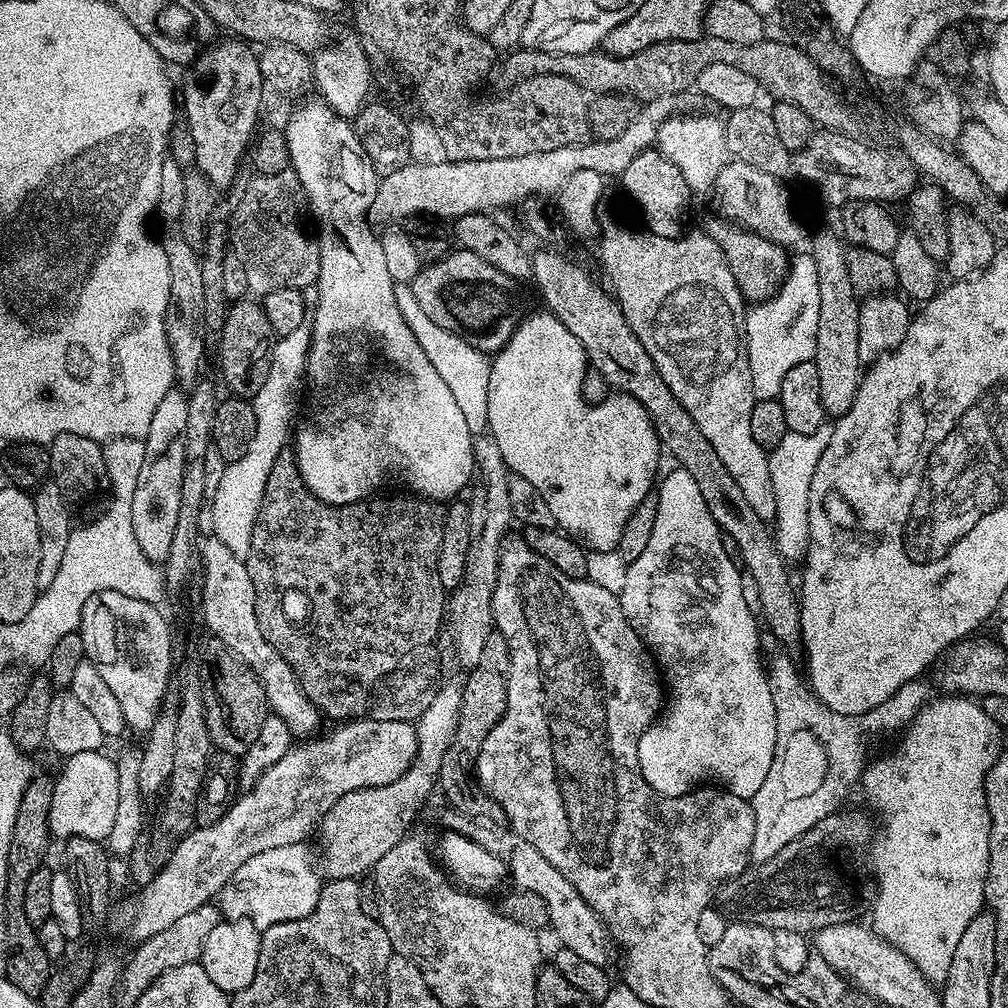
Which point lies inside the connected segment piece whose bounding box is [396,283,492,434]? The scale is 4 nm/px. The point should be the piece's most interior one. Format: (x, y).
(466, 371)

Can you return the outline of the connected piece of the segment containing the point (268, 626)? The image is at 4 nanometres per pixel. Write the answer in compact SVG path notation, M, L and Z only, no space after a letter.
M281 458L277 460L274 470L270 470L270 478L266 478L266 488L262 498L262 506L258 510L256 529L250 542L250 554L247 558L250 582L254 582L254 602L256 603L256 617L258 626L262 630L264 640L288 665L291 666L296 681L302 686L306 698L325 717L332 722L347 722L359 717L359 710L363 708L365 691L369 684L376 680L382 672L396 661L396 657L403 657L413 653L421 646L428 646L432 639L441 635L445 619L446 589L438 578L438 550L442 546L442 530L444 529L445 509L435 500L425 500L415 494L404 496L388 496L385 500L369 498L359 500L357 504L328 504L324 500L312 495L312 492L302 482L300 471L296 469L295 459Z

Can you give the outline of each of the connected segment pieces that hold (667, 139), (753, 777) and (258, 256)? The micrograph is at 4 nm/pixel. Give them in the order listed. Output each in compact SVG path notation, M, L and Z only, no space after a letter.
M675 114L662 123L656 138L658 150L676 167L678 174L686 178L689 193L713 191L718 174L724 168L729 155L724 137L724 125L712 116Z
M677 467L675 471L670 473L665 480L663 477L659 481L658 518L654 518L654 531L650 534L650 542L647 544L646 550L642 550L642 555L628 566L626 586L622 586L622 590L618 594L620 605L630 626L640 635L640 641L644 643L644 647L648 649L653 661L658 665L663 683L666 685L666 703L638 742L638 762L648 785L663 796L682 796L705 782L715 782L738 798L751 801L752 796L758 794L762 782L766 782L766 773L770 771L770 762L774 762L774 746L776 745L774 698L770 698L770 682L760 646L762 628L758 623L758 617L750 613L749 607L746 606L742 595L741 569L736 562L726 556L726 550L722 550L721 530L706 506L706 498L702 498L702 490L698 490L698 482L694 482L694 478L685 468Z
M291 170L269 176L256 174L253 177L247 181L242 202L238 204L238 208L234 210L230 219L230 248L242 260L242 265L246 268L249 293L263 298L270 290L304 289L306 286L315 284L320 273L320 245L314 239L313 233L312 236L308 233L310 216L306 211L306 197L302 182Z

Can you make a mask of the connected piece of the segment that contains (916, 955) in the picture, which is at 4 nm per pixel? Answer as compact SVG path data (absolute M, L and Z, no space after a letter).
M950 694L944 699L946 700L934 701L935 699L933 699L931 702L925 703L924 707L917 712L916 717L912 719L910 727L903 733L905 736L901 738L900 745L889 756L884 756L881 760L873 759L862 773L864 796L868 799L869 804L867 807L873 813L880 812L880 820L884 823L884 829L881 832L879 829L875 833L870 845L870 851L872 851L872 856L870 852L870 868L871 871L872 868L876 871L874 899L870 904L870 916L872 912L870 924L880 939L887 944L893 944L899 952L906 954L909 962L933 986L943 986L946 982L946 974L950 970L950 961L954 959L954 950L958 947L958 941L961 940L962 933L966 931L966 926L970 926L970 922L980 913L986 902L984 884L988 880L988 843L990 842L992 823L988 817L988 807L984 797L984 779L990 766L996 761L998 751L998 743L996 744L997 726L994 722L990 722L990 718L986 718L986 714L980 709L979 703L975 699L963 694Z

